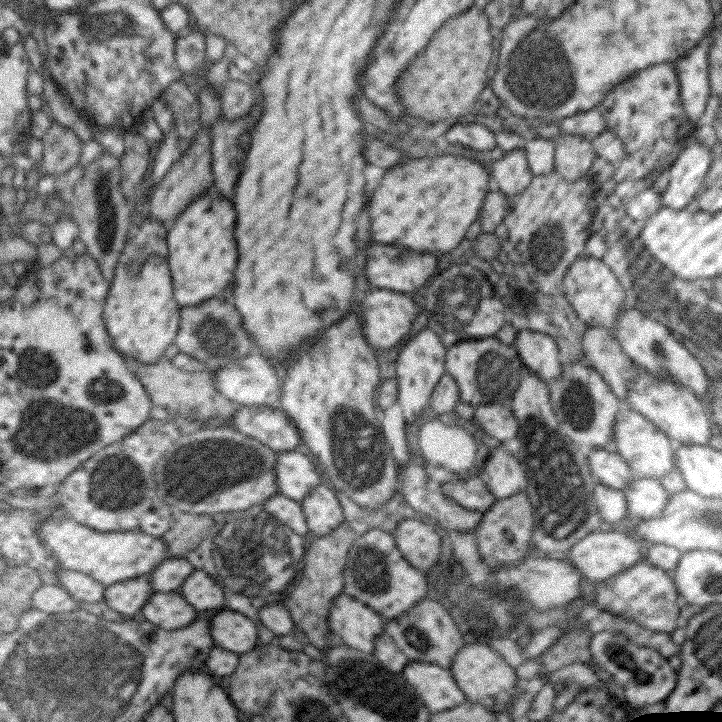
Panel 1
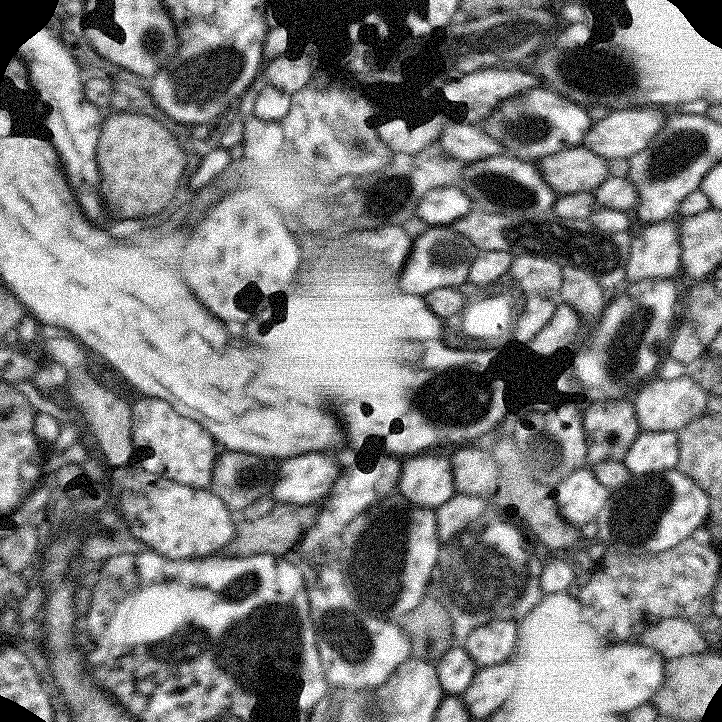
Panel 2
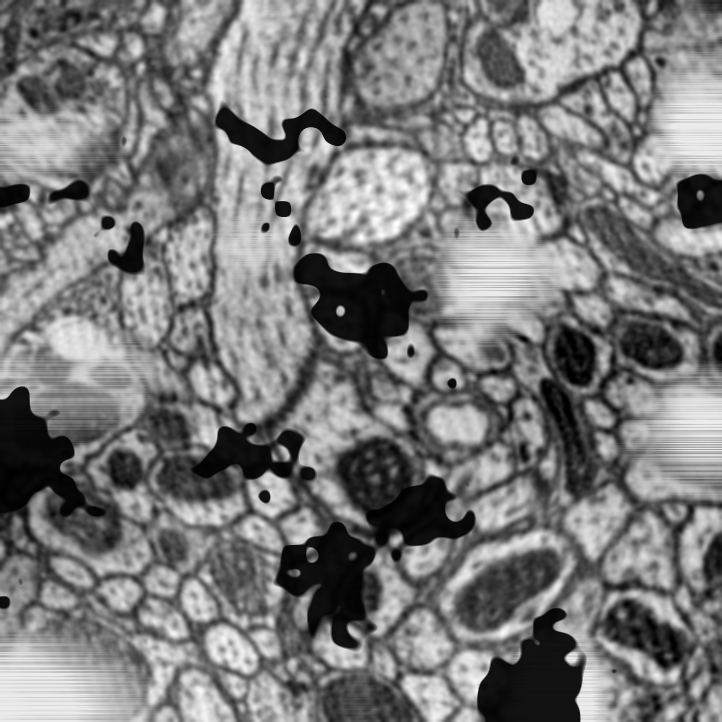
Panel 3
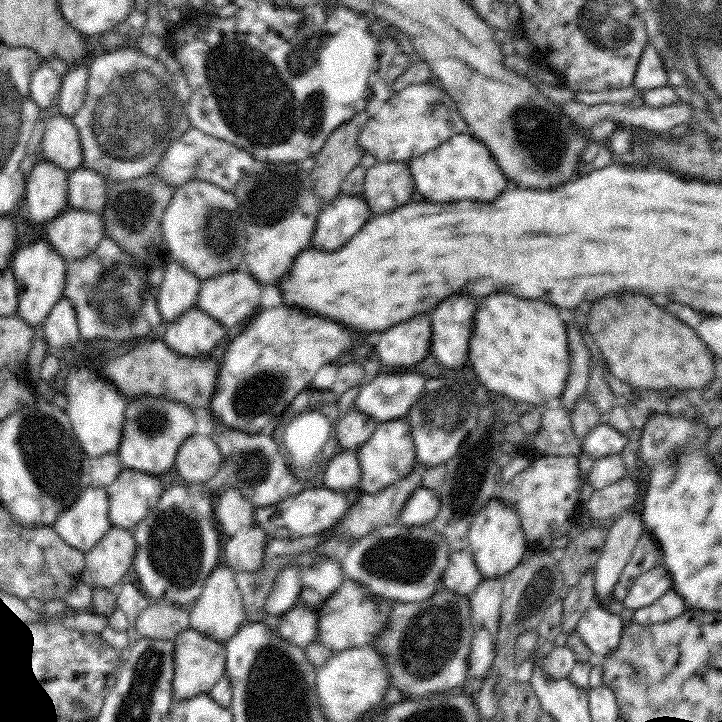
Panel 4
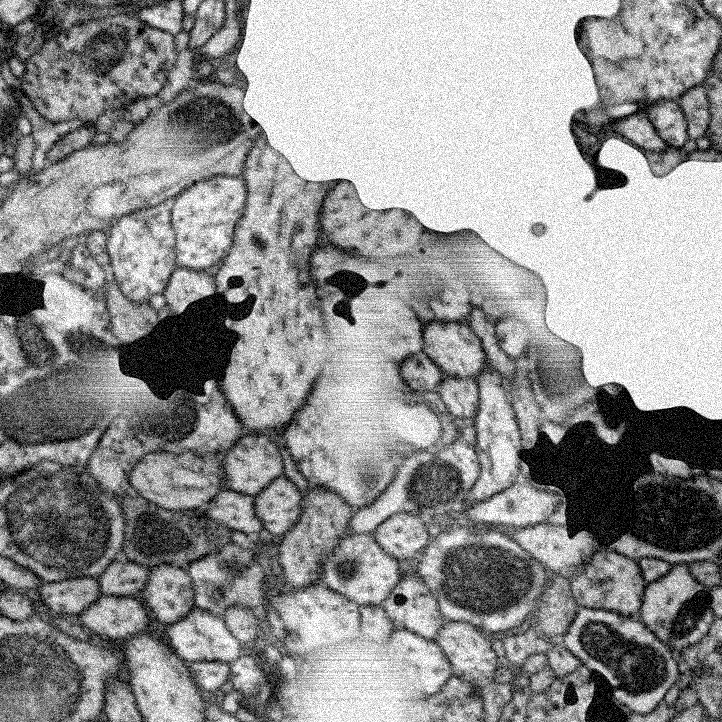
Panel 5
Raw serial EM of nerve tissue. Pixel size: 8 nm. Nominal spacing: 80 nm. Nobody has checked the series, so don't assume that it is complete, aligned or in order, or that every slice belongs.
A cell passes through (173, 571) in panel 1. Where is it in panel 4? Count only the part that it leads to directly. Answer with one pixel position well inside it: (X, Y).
(87, 192)

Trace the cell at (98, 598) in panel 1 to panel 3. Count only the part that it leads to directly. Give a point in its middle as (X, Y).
(76, 574)

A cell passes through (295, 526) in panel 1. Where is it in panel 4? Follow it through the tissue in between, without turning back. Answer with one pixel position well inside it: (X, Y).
(179, 287)

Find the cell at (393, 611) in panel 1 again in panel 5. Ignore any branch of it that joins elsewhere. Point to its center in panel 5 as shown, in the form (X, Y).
(358, 569)

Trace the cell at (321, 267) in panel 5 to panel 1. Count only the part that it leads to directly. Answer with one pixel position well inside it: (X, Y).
(390, 268)

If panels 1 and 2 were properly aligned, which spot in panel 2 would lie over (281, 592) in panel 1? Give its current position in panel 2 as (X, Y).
(538, 552)

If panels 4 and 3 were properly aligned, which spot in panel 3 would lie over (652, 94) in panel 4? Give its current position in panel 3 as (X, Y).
(131, 46)

